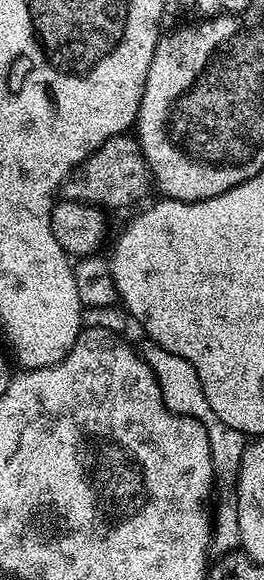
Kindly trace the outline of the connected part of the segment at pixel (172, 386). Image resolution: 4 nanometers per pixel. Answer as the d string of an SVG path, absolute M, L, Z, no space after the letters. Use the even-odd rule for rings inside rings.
M148 341L144 345L144 348L141 348L141 355L148 366L152 368L157 383L160 384L161 398L164 400L165 406L177 414L187 415L189 418L199 420L204 424L205 430L208 432L208 443L211 445L212 452L214 487L217 493L219 492L218 496L216 493L213 500L215 508L213 507L211 516L210 553L217 558L225 554L232 554L240 547L241 542L236 489L242 454L247 445L246 435L227 424L223 424L215 415L203 394L198 373L195 372L194 366L189 361L175 356L174 353L167 352L166 349L159 348L153 342Z

